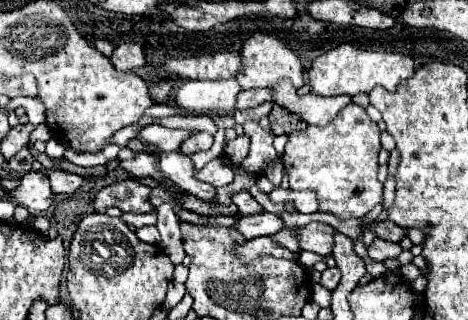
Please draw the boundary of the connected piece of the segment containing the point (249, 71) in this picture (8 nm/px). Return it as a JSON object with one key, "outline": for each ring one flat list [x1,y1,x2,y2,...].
{"outline":[[261,32,251,34,249,40,241,48,241,62,243,62,243,68,241,68,241,72,237,72,237,82,243,90,271,88,279,80,291,80,295,88,303,86,303,68,301,68,299,58,283,42,279,42,277,38,273,38,269,34,261,34]]}

